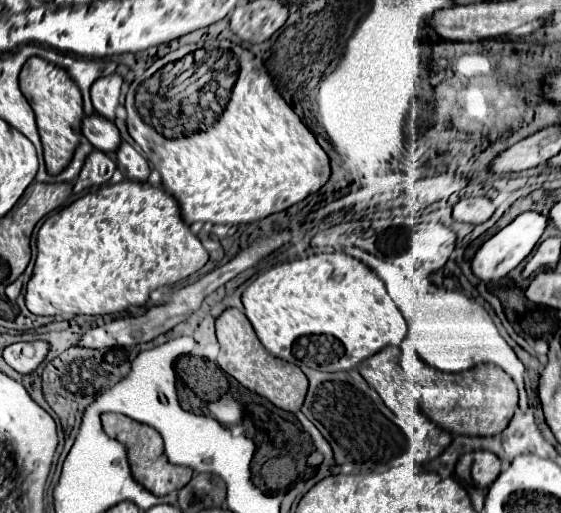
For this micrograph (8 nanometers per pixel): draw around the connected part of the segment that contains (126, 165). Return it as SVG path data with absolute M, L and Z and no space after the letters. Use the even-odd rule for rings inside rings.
M121 142L119 150L117 150L117 168L123 172L123 176L127 180L145 182L149 176L147 160L129 142Z

